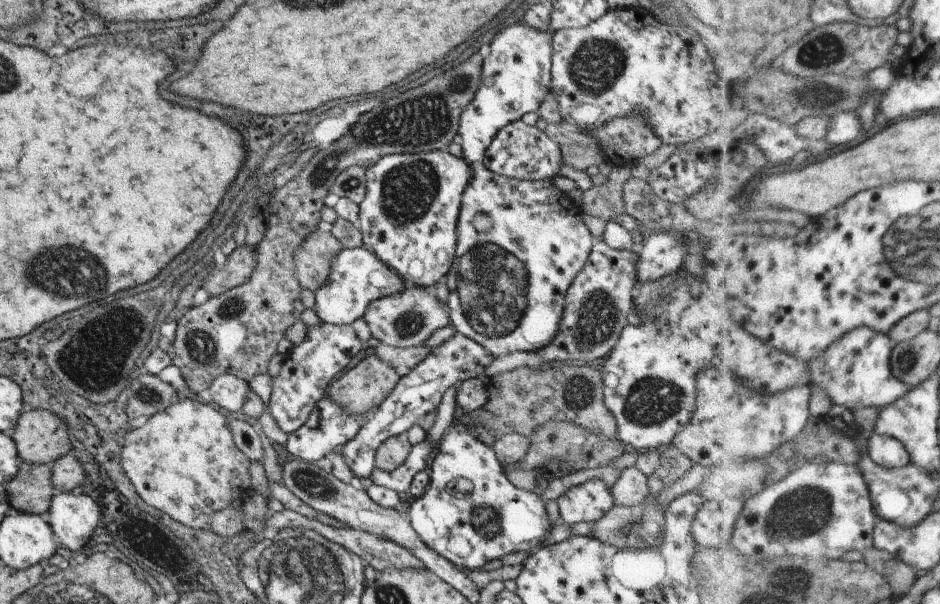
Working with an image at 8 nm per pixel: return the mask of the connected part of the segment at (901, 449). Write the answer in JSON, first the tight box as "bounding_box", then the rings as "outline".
{"bounding_box":[867,432,912,468],"outline":[[[876,432],[867,438],[868,451],[878,464],[890,468],[904,468],[912,464],[910,453],[897,438]]]}

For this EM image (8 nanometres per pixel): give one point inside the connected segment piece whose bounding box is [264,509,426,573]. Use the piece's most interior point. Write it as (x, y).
(380, 553)

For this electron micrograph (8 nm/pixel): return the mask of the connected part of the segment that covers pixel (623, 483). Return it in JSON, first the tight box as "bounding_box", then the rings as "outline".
{"bounding_box":[611,466,655,506],"outline":[[[635,466],[621,471],[620,477],[611,488],[614,506],[634,506],[648,499],[655,489],[650,486],[648,479]]]}

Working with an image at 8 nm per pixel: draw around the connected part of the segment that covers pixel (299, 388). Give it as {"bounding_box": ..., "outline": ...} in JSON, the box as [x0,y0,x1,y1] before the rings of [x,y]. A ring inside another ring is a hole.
{"bounding_box":[270,322,362,434],"outline":[[[319,322],[308,327],[307,336],[285,357],[280,374],[272,381],[270,412],[278,426],[290,434],[300,428],[316,408],[332,378],[336,378],[350,360],[362,350],[362,342],[352,325],[333,325]]]}

